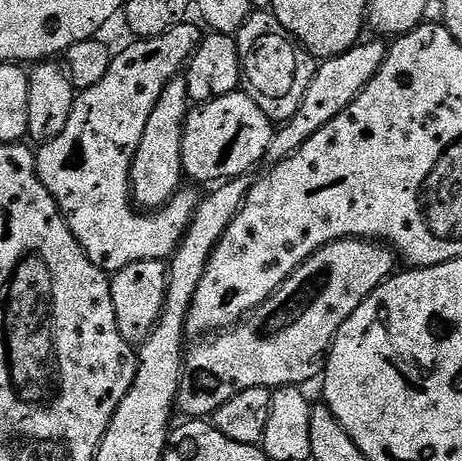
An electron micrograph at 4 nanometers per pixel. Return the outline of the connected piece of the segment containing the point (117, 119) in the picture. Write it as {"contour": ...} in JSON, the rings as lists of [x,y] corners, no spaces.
{"contour":[[[189,21],[178,22],[166,33],[162,33],[153,39],[136,39],[132,41],[132,44],[130,44],[121,55],[119,55],[119,53],[113,54],[112,64],[106,73],[106,77],[102,77],[102,81],[98,81],[98,85],[94,85],[90,89],[86,89],[77,94],[74,105],[70,109],[70,121],[66,121],[66,129],[62,129],[62,133],[58,133],[58,137],[54,137],[54,141],[39,144],[38,150],[35,152],[38,177],[42,181],[42,185],[46,185],[50,197],[54,197],[54,201],[58,205],[58,209],[70,229],[70,233],[74,233],[74,237],[82,245],[86,257],[90,257],[90,261],[94,261],[94,265],[98,265],[103,271],[109,273],[126,269],[126,265],[137,263],[138,261],[150,261],[151,259],[159,259],[161,261],[171,260],[172,254],[175,253],[180,239],[186,233],[186,229],[190,225],[190,221],[196,212],[196,207],[202,198],[201,192],[198,193],[196,191],[181,189],[176,192],[176,196],[170,200],[165,207],[161,207],[160,210],[151,213],[141,213],[133,204],[132,182],[130,181],[134,153],[138,153],[138,141],[142,141],[142,132],[146,129],[146,121],[150,121],[150,113],[154,113],[154,105],[158,101],[158,97],[162,97],[162,89],[172,79],[177,78],[177,76],[181,74],[182,68],[191,60],[193,53],[195,53],[197,47],[200,46],[202,31],[199,31],[194,24],[188,22]]]}

